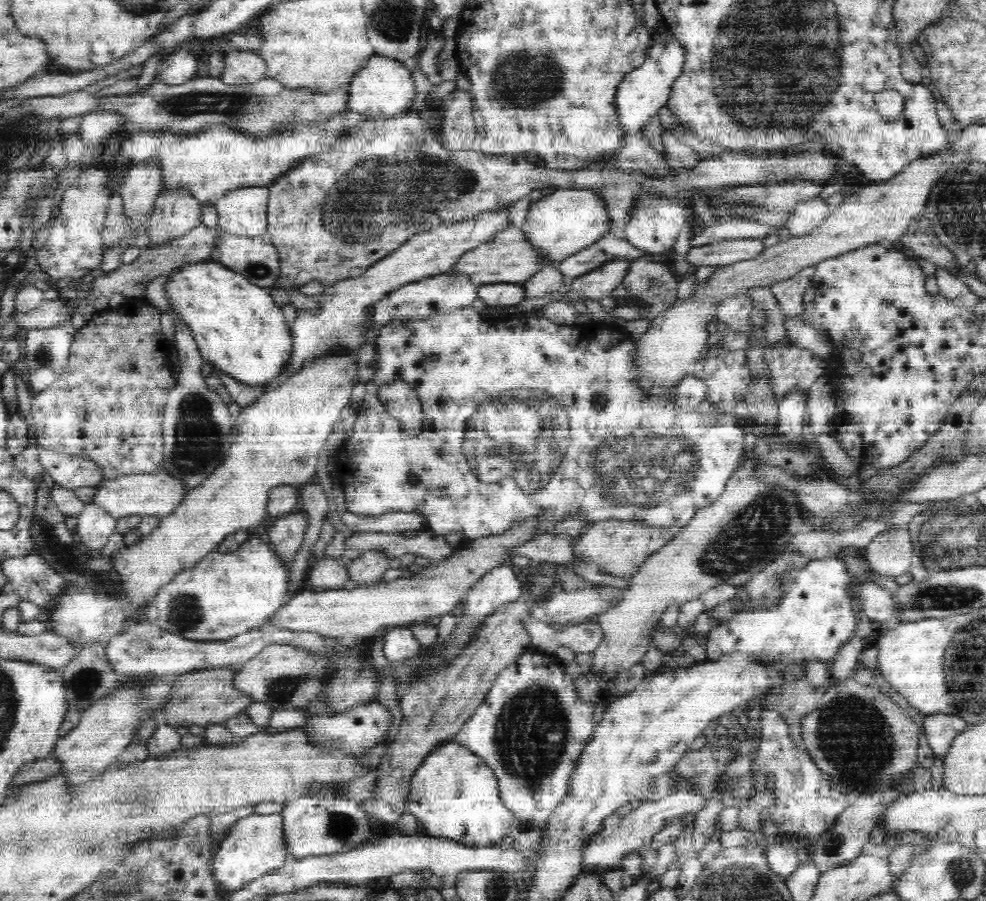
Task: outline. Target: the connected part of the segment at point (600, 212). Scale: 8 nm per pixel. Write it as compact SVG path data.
M558 190L552 195L542 196L530 205L526 222L519 230L529 250L543 264L542 267L555 267L566 258L598 242L608 232L609 226L603 204L593 192Z

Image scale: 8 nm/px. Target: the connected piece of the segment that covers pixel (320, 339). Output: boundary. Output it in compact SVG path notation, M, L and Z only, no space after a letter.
M506 206L484 211L469 219L436 223L428 230L420 230L412 234L394 252L376 261L364 274L326 288L318 295L324 301L324 308L322 308L324 312L320 316L299 314L291 324L294 333L294 356L285 377L295 373L306 359L323 355L336 347L344 345L344 347L354 347L354 350L359 348L368 330L365 324L365 312L363 312L365 306L408 283L446 272L461 254L494 240L503 231L514 228L510 216L512 210L508 210Z

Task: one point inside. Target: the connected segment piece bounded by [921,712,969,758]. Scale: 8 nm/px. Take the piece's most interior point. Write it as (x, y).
(940, 728)

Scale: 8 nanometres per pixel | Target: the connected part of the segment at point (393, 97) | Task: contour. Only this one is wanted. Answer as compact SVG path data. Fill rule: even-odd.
M372 54L352 74L346 104L350 104L354 112L370 114L370 119L380 115L392 117L402 112L409 112L410 104L416 94L412 78L414 78L412 70L406 62L390 58L388 55Z

